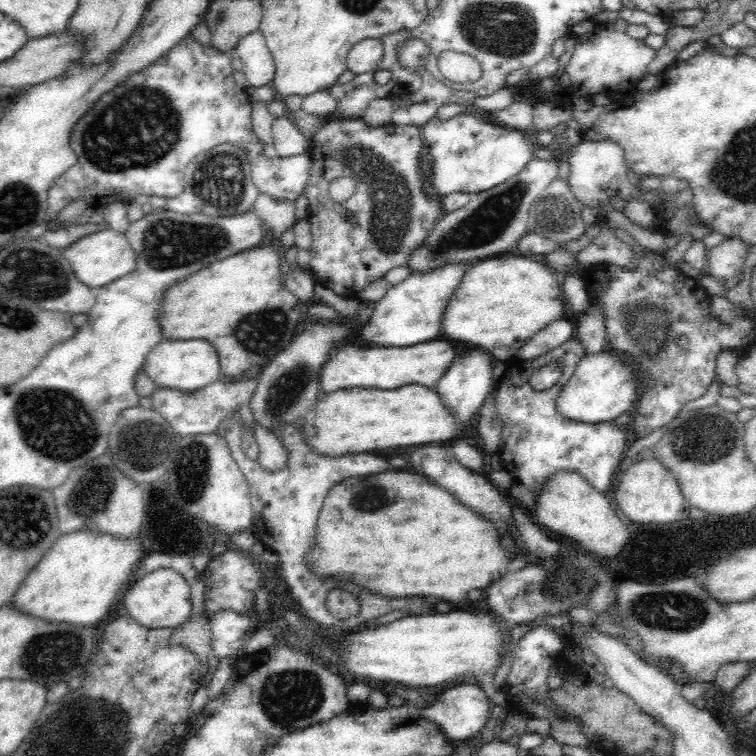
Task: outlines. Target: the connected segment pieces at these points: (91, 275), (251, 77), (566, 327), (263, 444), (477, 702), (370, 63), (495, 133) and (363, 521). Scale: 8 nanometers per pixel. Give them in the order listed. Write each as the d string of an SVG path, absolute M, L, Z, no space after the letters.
M110 228L86 234L62 251L66 260L72 265L78 280L93 290L130 274L136 268L136 253L125 237L125 233Z
M259 31L243 36L235 47L234 54L243 62L242 71L250 86L267 86L274 81L276 65L264 35Z
M554 320L546 328L542 328L531 336L520 350L515 354L516 357L530 360L560 346L566 340L574 336L574 324L568 320Z
M255 422L255 439L259 446L258 464L266 470L280 470L288 460L288 450L274 433Z
M463 683L450 687L450 690L434 696L434 704L428 704L424 712L420 712L422 719L434 721L443 732L448 740L452 743L466 741L475 734L488 722L491 717L492 702L486 696L486 693L472 683Z
M365 39L358 42L348 52L348 58L345 60L345 66L354 75L360 75L368 71L375 72L377 66L384 56L384 45L380 39Z
M459 113L449 120L441 120L434 115L421 127L423 146L428 148L428 160L430 161L430 172L428 180L436 188L438 198L452 193L477 193L484 189L494 188L505 180L512 178L515 174L522 172L530 160L533 160L537 150L537 143L531 136L523 131L511 129L510 127L495 126L493 123L483 122L474 114Z
M390 470L341 480L330 489L324 500L315 534L316 544L305 557L314 575L350 580L388 598L434 596L458 602L466 598L468 590L484 590L506 575L510 562L506 553L508 549L492 522L456 502L446 489L411 470Z

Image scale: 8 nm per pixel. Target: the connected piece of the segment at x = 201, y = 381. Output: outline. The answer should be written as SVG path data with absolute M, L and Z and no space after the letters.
M162 339L146 355L142 370L158 387L194 392L204 385L223 379L218 351L204 339Z

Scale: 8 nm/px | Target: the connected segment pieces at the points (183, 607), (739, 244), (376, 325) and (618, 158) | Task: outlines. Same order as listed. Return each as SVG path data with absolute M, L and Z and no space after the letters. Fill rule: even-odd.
M160 568L138 580L132 580L121 593L126 614L138 624L148 629L176 628L186 621L192 610L189 578L175 572L172 568Z
M726 236L718 246L707 249L705 273L718 279L734 278L742 272L749 251L741 238Z
M446 263L428 272L410 272L402 282L391 285L386 295L374 304L368 323L361 326L358 336L365 344L362 346L405 347L441 338L440 322L444 310L471 263Z
M610 139L601 141L582 140L574 148L569 158L569 177L567 179L570 191L574 193L581 206L598 207L599 202L609 204L610 196L619 196L624 202L632 197L640 198L638 188L634 187L626 177L627 163L624 152Z

